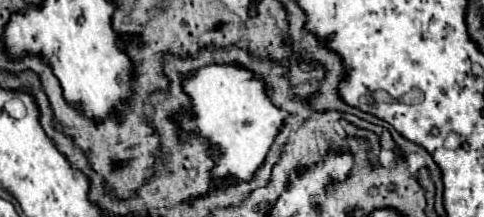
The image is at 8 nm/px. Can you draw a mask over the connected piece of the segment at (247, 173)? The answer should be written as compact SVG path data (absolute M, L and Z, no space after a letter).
M208 66L186 80L184 90L192 96L194 120L178 118L178 122L190 132L194 130L206 136L210 144L220 150L222 158L214 174L222 178L236 176L240 180L250 180L254 170L264 162L264 156L280 130L280 122L284 120L284 114L274 108L266 96L262 82L236 66Z

